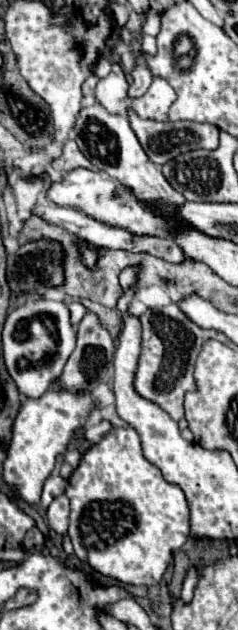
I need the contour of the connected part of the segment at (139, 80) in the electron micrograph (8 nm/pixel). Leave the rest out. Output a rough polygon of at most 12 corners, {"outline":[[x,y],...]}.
{"outline":[[142,58],[132,72],[128,96],[142,96],[152,82],[152,74]]}

